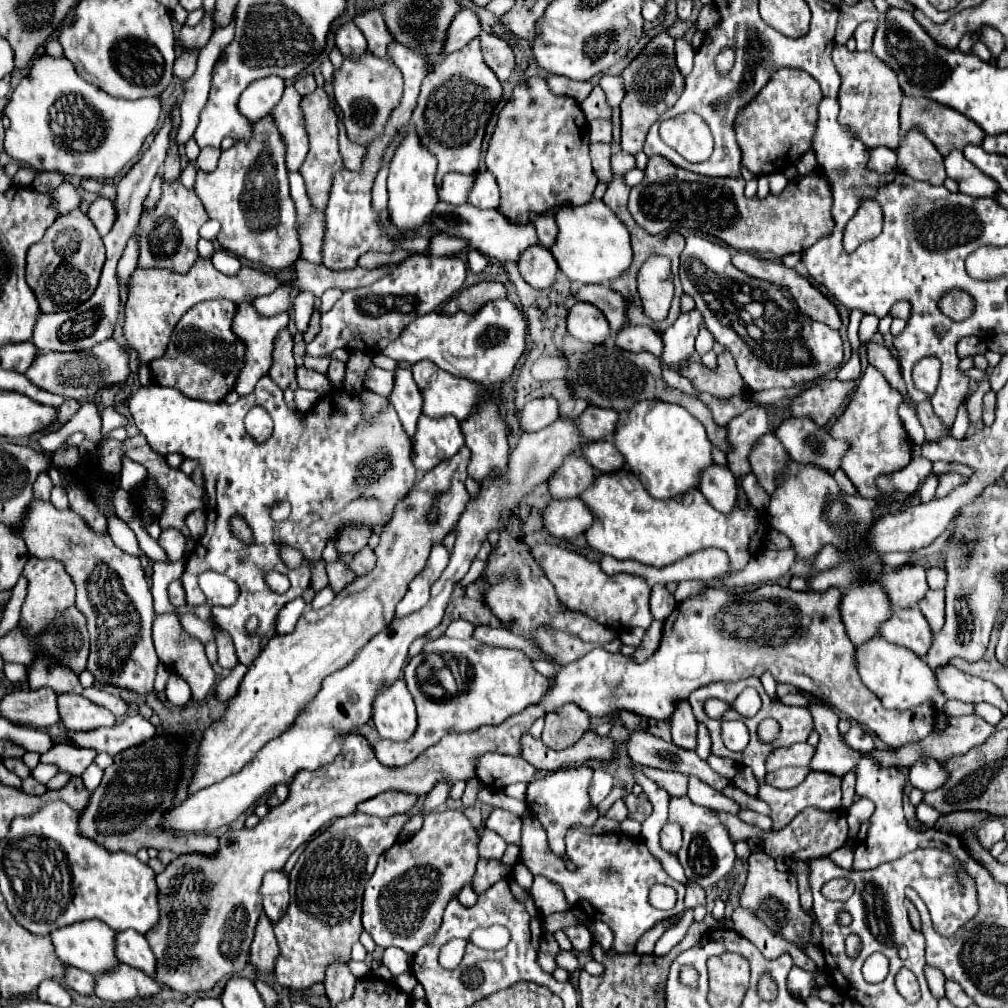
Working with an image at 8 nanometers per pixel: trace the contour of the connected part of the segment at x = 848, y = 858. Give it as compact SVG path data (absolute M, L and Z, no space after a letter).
M842 846L842 848L838 848L836 852L832 852L830 854L830 858L838 864L838 866L842 866L842 868L852 868L852 848L850 846Z

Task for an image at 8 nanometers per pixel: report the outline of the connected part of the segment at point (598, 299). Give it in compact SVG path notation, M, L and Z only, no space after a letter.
M596 284L596 286L582 286L578 292L576 292L576 300L578 302L590 302L590 304L596 304L602 314L606 316L608 324L610 324L610 330L616 334L620 330L620 326L624 326L628 320L626 320L626 314L624 314L624 298L614 292L612 288L604 286L604 284Z

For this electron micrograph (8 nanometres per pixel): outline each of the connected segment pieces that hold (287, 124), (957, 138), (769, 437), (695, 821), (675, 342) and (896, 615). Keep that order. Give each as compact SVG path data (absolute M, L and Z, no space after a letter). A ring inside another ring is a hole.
M288 86L284 90L282 100L272 110L274 124L286 146L288 170L298 170L308 154L308 140L306 140L306 132L304 132L304 124L302 124L300 100L302 100L302 96L296 92L296 88Z
M904 98L902 106L900 106L900 130L902 130L900 140L912 128L918 128L926 138L930 138L942 156L946 156L946 152L950 152L950 150L964 150L966 144L980 144L982 136L984 136L984 132L982 132L982 128L978 128L978 124L974 124L972 120L966 120L966 116L962 116L960 112L954 112L952 108L942 108L942 104L934 106L932 100Z
M768 432L764 434L752 448L748 462L752 468L752 474L756 476L758 484L765 489L770 495L774 491L774 480L776 480L776 472L780 472L786 464L790 456L786 454L786 450L782 448L782 444L778 444L778 438Z
M672 796L668 814L674 822L682 826L684 840L682 840L682 848L676 854L678 854L678 862L686 872L686 878L698 882L704 888L722 880L732 870L736 854L734 854L734 844L726 828L718 822L718 818L708 808L694 804L688 796Z
M692 310L688 314L680 314L678 320L664 330L662 342L664 342L664 352L660 362L666 366L680 366L688 362L694 354L694 340L700 330L700 312ZM666 352L678 352L678 354L666 354Z
M918 608L892 610L892 616L880 624L878 634L892 644L910 648L918 656L926 656L932 640L930 626Z

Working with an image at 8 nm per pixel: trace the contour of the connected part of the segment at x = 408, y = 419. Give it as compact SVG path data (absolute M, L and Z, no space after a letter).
M398 368L394 372L394 388L390 394L390 402L400 416L404 430L408 432L408 436L412 436L416 428L416 420L422 414L422 396L418 392L418 386L410 370Z

